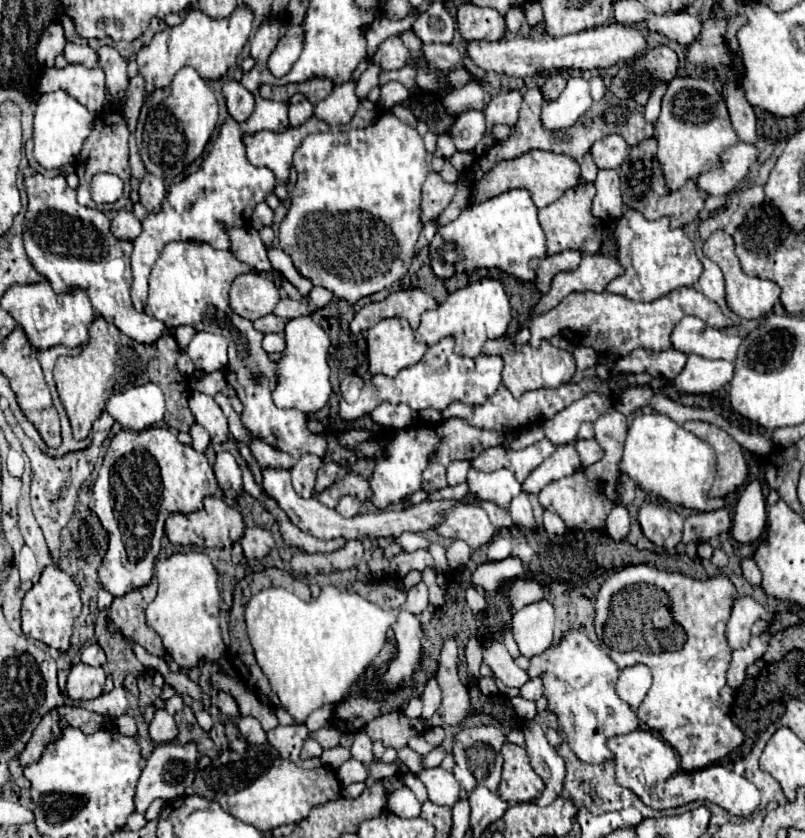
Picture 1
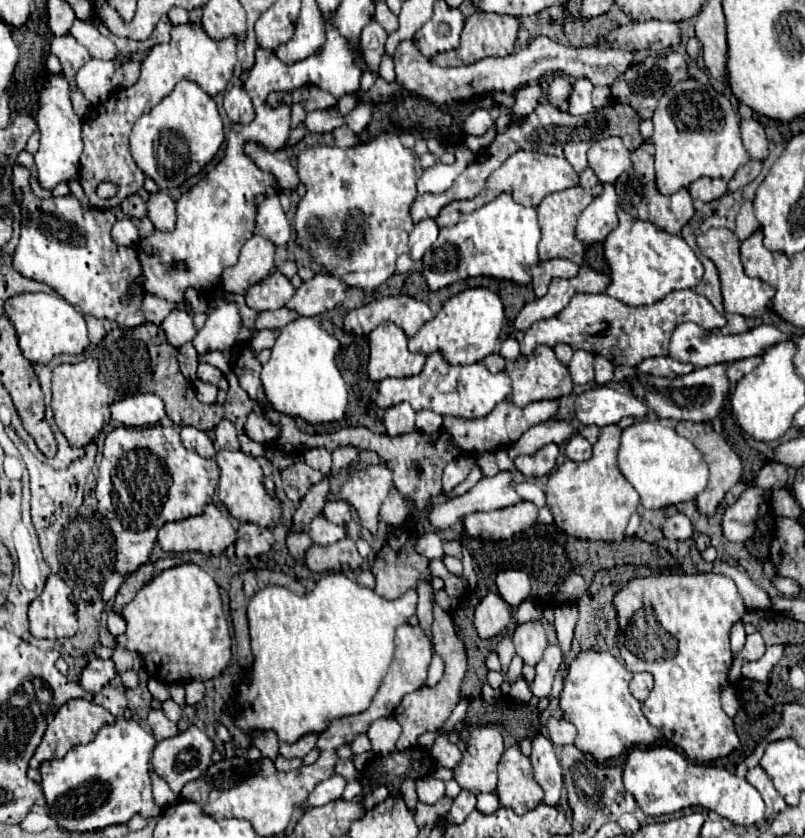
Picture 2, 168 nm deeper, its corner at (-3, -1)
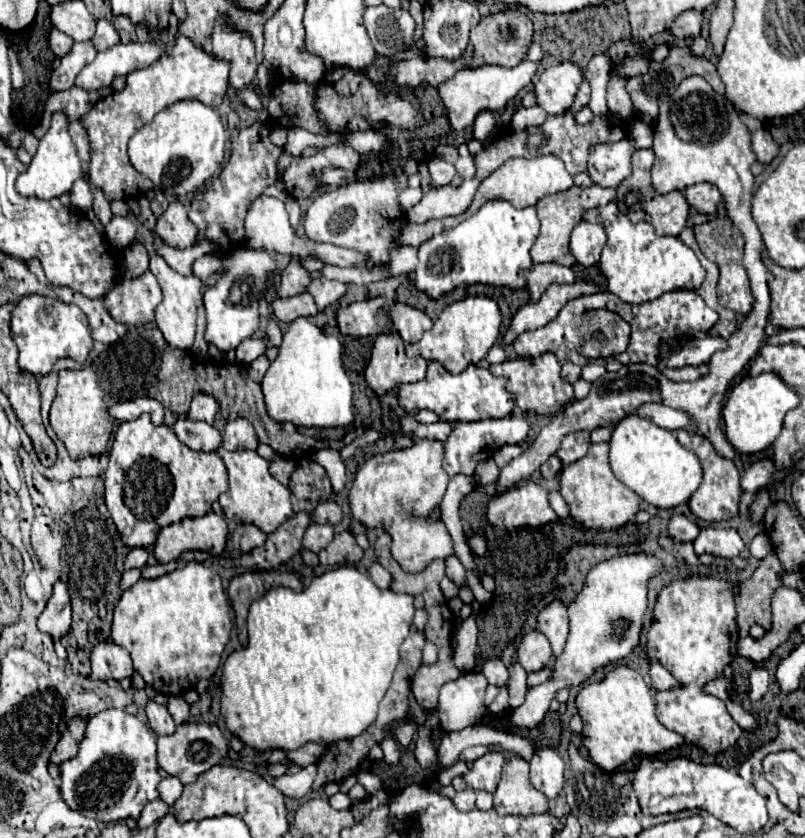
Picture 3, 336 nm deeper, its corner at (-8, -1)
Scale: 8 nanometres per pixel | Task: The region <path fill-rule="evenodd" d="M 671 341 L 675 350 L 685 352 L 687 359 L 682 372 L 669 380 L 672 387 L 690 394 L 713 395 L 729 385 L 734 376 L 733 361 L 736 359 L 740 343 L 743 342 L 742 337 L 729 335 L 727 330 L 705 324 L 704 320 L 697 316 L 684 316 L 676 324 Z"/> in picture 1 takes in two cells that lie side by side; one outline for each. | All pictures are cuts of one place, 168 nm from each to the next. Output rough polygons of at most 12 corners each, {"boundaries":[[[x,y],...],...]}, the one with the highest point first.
{"boundaries":[[[684,316],[675,350],[733,362],[743,338]],[[687,354],[669,384],[690,394],[727,387],[734,364]]]}

